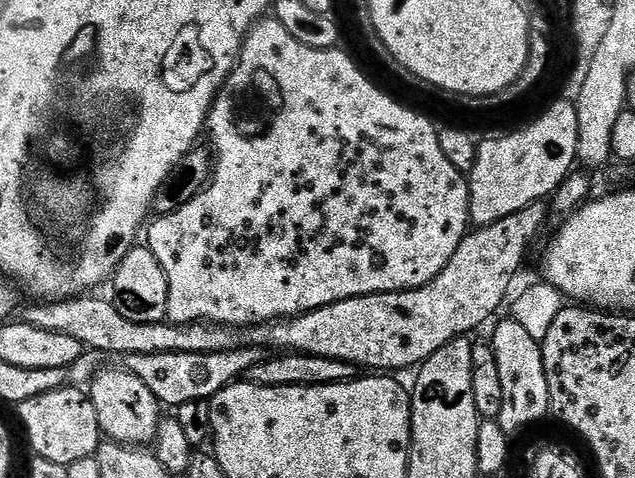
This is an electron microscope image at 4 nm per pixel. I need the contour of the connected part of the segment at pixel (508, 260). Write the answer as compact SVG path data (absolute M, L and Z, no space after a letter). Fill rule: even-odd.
M546 203L530 204L517 214L509 214L509 218L501 218L497 222L486 226L476 227L468 231L462 242L457 246L453 258L423 288L410 288L404 292L382 292L358 296L348 300L338 300L329 306L321 306L312 312L300 316L288 316L281 320L273 320L265 324L253 324L245 328L232 328L225 324L146 324L145 322L129 322L117 311L117 306L111 304L110 299L98 300L95 294L85 294L73 300L58 300L56 302L37 302L24 316L22 323L37 326L37 330L49 330L53 334L69 334L69 338L77 338L84 349L92 352L110 354L116 358L132 356L133 354L213 354L223 350L237 350L238 348L261 348L274 350L279 354L300 352L317 358L337 359L347 364L354 364L359 370L370 370L375 374L399 374L402 368L418 369L419 365L427 361L441 346L459 336L471 334L474 328L479 328L499 307L508 299L507 291L527 256L527 247L535 240L535 235L543 228L543 223L549 217L549 208Z

